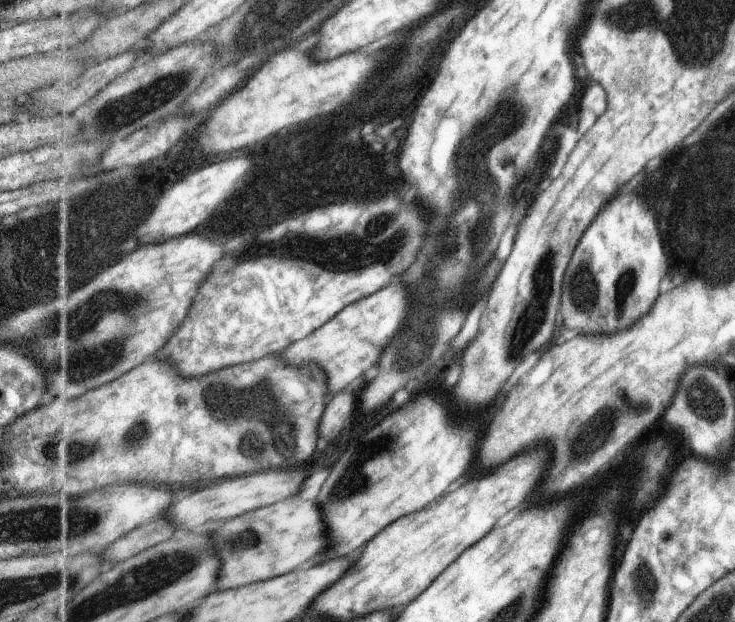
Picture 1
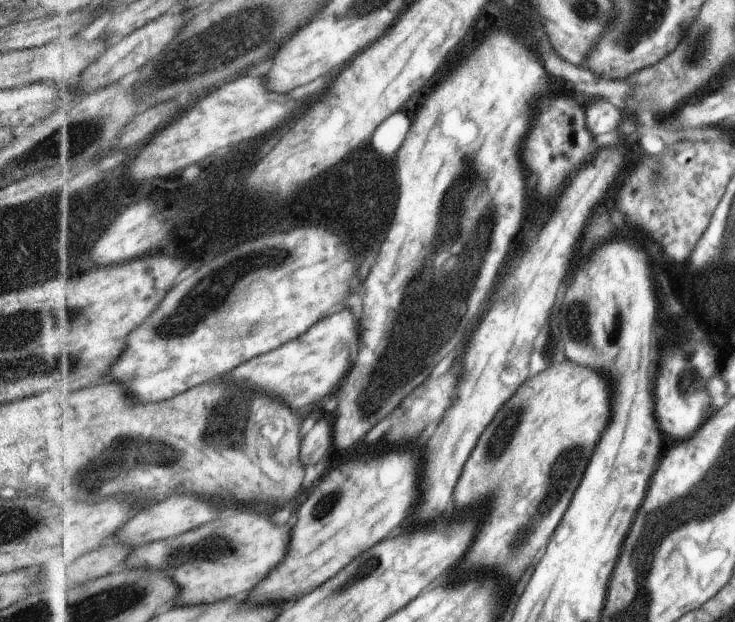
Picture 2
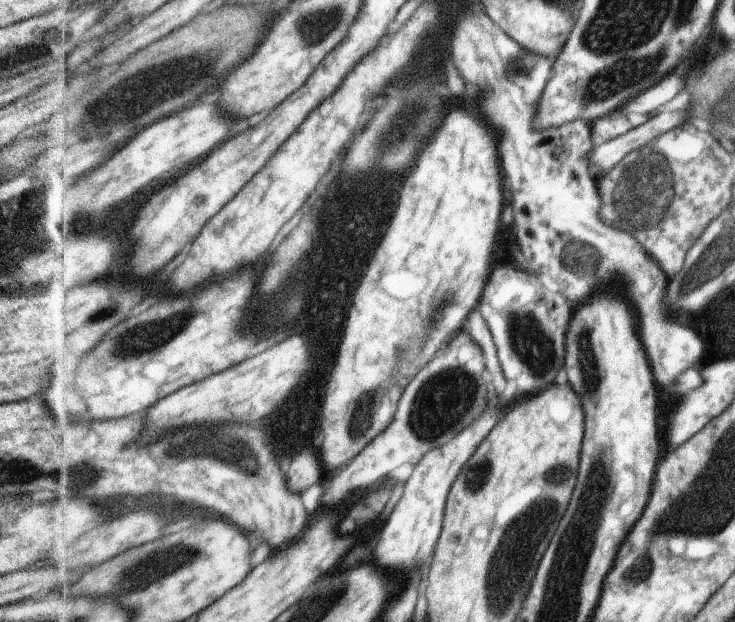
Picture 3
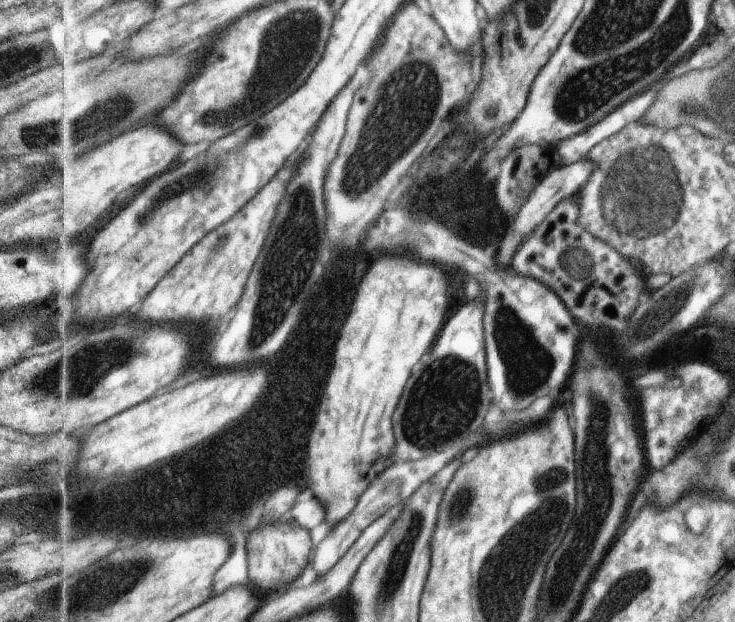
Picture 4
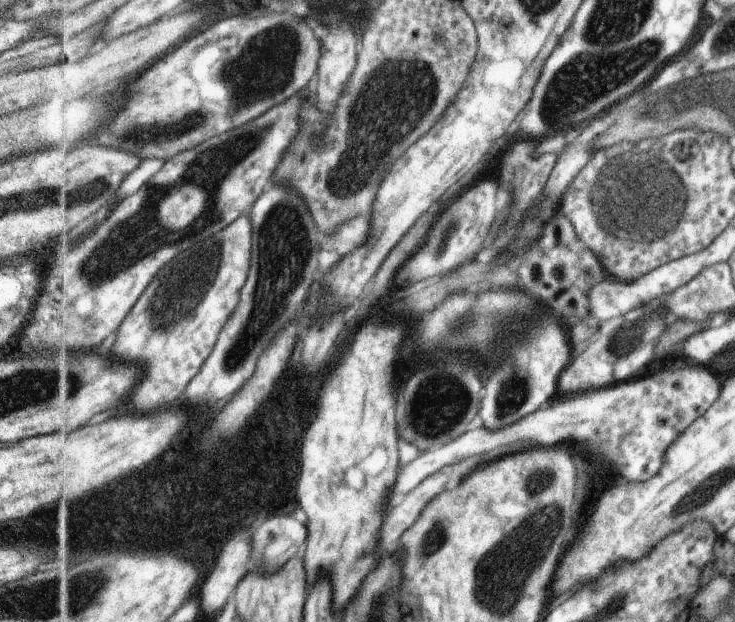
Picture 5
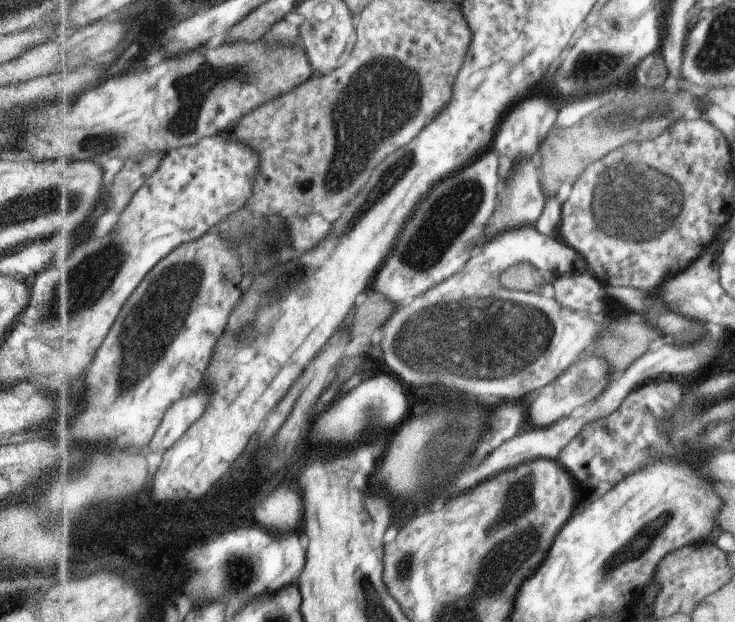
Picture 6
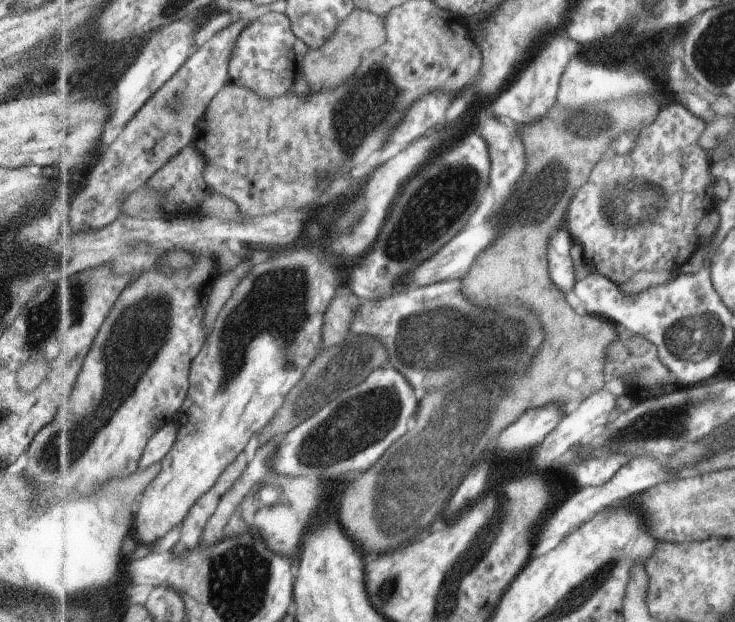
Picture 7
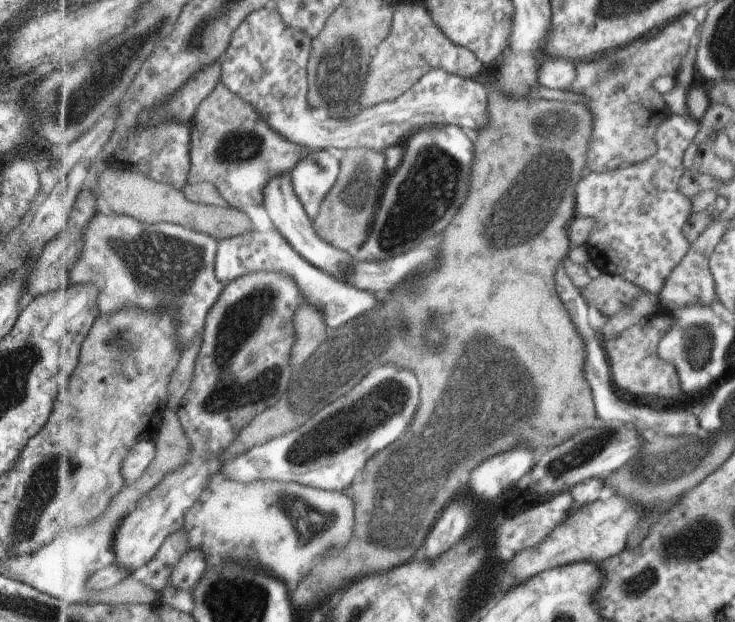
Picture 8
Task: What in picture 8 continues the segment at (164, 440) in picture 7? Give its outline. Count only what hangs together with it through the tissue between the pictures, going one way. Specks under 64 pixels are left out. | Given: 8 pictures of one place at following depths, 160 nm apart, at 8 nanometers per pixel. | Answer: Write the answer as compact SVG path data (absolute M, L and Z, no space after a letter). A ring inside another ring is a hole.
M154 440L141 441L130 448L121 467L121 474L125 485L137 482L149 468L157 454Z

